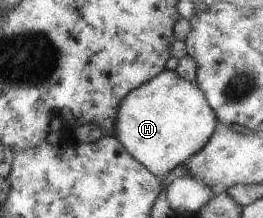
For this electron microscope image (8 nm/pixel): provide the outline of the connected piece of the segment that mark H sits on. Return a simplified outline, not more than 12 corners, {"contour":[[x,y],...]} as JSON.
{"contour":[[165,68],[123,96],[113,137],[159,177],[219,127]]}

